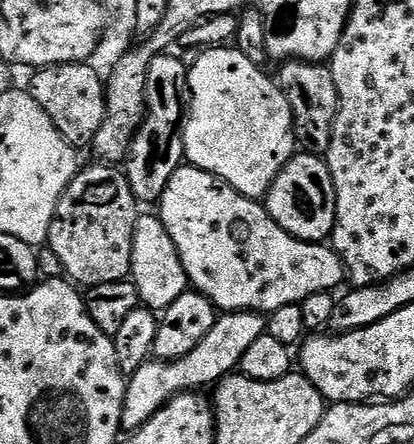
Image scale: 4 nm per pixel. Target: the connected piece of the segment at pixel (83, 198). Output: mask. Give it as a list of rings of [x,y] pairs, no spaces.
[[[109,163],[96,164],[84,166],[61,196],[47,242],[59,255],[65,277],[81,287],[115,283],[130,276],[133,232],[139,216],[139,202],[124,172]]]

